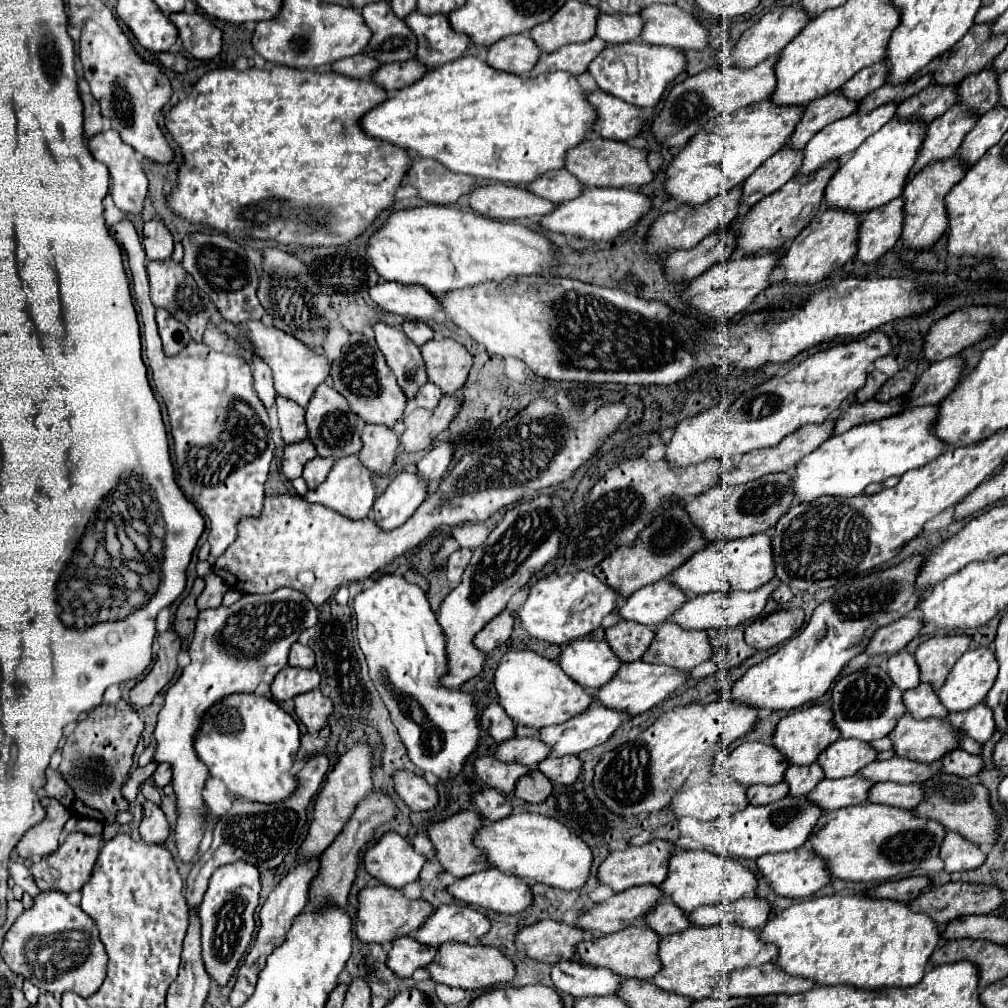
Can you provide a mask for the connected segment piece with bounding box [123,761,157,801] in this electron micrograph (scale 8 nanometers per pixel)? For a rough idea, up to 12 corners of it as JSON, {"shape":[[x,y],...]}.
{"shape":[[157,761],[129,775],[123,795],[135,801],[141,783],[153,775]]}

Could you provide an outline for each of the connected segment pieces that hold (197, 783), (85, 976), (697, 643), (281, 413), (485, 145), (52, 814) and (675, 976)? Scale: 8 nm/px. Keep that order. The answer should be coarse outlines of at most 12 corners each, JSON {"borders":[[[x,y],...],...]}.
{"borders":[[[289,587],[199,613],[155,759],[173,767],[175,843],[195,861],[209,769],[193,747],[227,695],[271,685],[317,607]],[[45,891],[5,935],[13,973],[57,997],[107,975],[95,921]],[[665,621],[643,655],[691,671],[711,659],[707,631]],[[277,397],[277,417],[285,443],[307,439],[303,407]],[[465,55],[361,119],[457,173],[527,185],[597,111],[575,75]],[[43,797],[45,819],[17,843],[23,859],[43,857],[59,847],[71,817],[61,803]],[[735,923],[661,937],[653,983],[699,1001],[719,975],[773,961]]]}

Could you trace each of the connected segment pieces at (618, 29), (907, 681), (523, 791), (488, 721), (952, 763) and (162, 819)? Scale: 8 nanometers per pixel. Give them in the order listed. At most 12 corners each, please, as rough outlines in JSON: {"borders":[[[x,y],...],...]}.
{"borders":[[[601,15],[597,37],[607,43],[637,41],[641,15]],[[907,651],[889,659],[889,675],[903,691],[921,683],[917,661]],[[537,769],[521,777],[515,797],[541,803],[551,781]],[[499,703],[481,715],[497,743],[515,737],[515,723]],[[963,749],[943,759],[943,771],[971,777],[981,773],[983,759]],[[153,801],[143,805],[141,839],[163,845],[171,833],[165,813]]]}

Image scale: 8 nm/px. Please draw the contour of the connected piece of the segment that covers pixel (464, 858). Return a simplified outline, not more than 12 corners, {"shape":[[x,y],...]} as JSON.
{"shape":[[475,811],[429,825],[437,859],[455,877],[491,867],[473,843]]}

